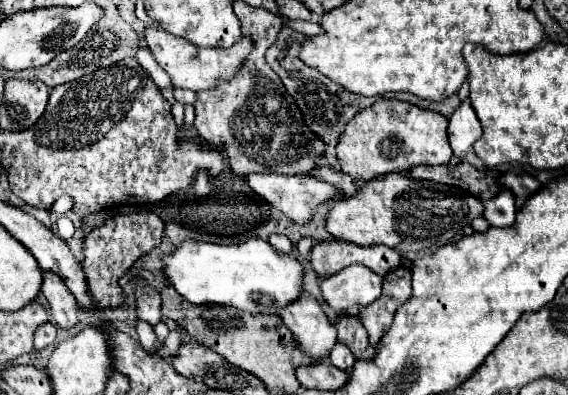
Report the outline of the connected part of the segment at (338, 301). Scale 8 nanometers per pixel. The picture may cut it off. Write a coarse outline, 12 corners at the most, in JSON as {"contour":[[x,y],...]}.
{"contour":[[368,267],[324,279],[324,301],[342,313],[380,297],[382,277]]}

